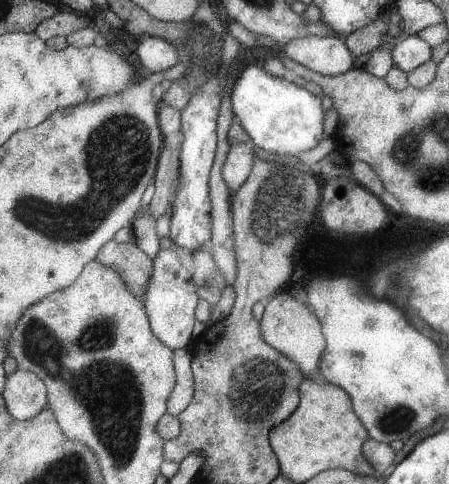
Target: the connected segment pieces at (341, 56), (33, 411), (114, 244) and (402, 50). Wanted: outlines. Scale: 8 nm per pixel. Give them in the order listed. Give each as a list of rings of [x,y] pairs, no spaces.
[[[304,36],[281,49],[298,64],[322,76],[338,76],[354,68],[354,53],[342,37]]]
[[[18,368],[10,374],[4,392],[10,412],[21,421],[38,416],[49,407],[49,388],[36,374]]]
[[[112,239],[97,258],[110,268],[126,276],[127,286],[137,296],[144,296],[146,284],[152,276],[152,259],[130,242],[118,242]]]
[[[418,35],[407,36],[392,49],[394,64],[409,73],[432,58],[432,47]]]

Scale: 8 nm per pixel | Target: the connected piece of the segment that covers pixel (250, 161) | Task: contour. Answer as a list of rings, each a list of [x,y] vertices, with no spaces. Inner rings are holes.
[[[249,142],[231,146],[224,160],[222,176],[232,193],[238,192],[238,188],[248,180],[257,155],[256,149]]]

